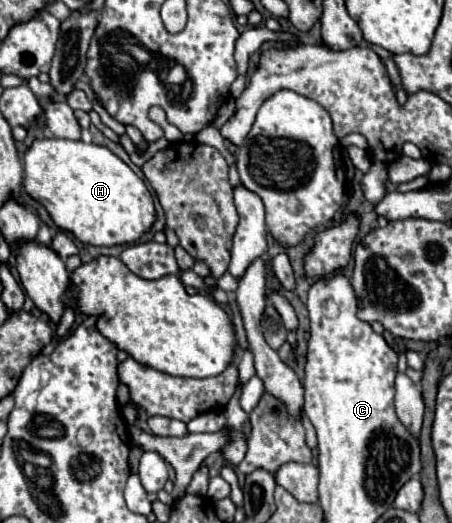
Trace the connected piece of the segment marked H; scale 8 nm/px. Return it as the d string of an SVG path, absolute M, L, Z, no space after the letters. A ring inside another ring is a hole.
M42 138L34 140L24 154L24 190L38 200L54 224L66 232L72 232L80 242L92 246L116 246L134 244L156 220L152 196L142 178L138 178L116 154L98 144L84 144L82 140Z

